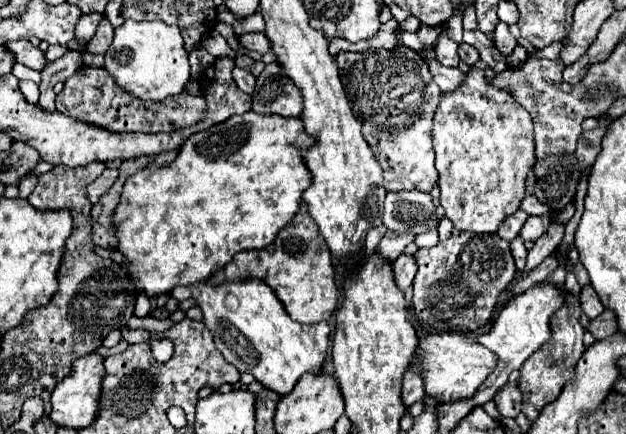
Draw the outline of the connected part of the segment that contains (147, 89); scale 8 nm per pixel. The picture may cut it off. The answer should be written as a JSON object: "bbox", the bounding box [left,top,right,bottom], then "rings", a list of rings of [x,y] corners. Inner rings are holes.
{"bbox":[103,20,189,100],"rings":[[[125,20],[123,26],[115,28],[115,38],[105,52],[103,68],[115,78],[115,82],[135,98],[141,100],[165,100],[183,92],[189,82],[189,62],[183,48],[179,28],[167,26],[165,22],[135,22]]]}

